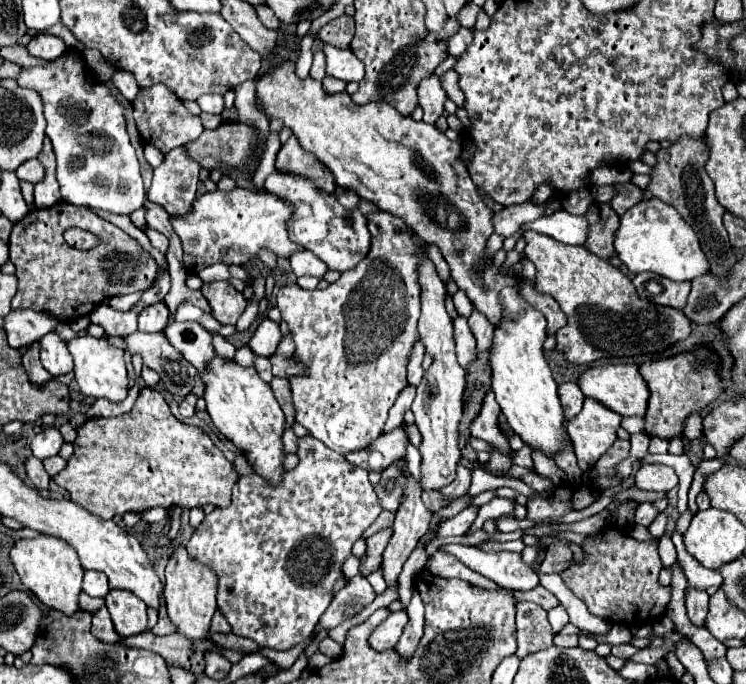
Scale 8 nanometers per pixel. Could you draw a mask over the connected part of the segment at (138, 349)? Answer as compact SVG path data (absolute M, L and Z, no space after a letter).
M136 331L126 337L130 353L140 353L144 363L160 375L160 381L174 397L186 397L196 383L196 369L170 345L164 333Z

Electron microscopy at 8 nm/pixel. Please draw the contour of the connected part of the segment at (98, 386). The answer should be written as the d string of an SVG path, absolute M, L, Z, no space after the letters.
M80 335L68 343L68 349L74 357L74 379L80 391L86 397L108 399L112 403L120 403L128 397L128 375L124 365L124 351L112 347L106 339L96 339L90 335Z

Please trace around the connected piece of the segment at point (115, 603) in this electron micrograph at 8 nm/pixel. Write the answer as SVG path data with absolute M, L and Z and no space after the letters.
M110 591L106 597L106 609L112 617L112 623L120 637L132 637L144 633L148 617L146 605L140 597L134 597L130 591Z

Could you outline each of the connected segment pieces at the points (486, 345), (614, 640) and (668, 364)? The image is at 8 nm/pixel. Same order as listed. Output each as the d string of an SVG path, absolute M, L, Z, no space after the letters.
M473 309L468 322L476 339L478 352L488 352L493 342L493 325L476 309Z
M616 627L612 629L608 635L604 637L596 637L592 635L598 643L610 643L610 645L620 645L620 643L632 643L632 637L630 637L630 631L624 629L624 627Z
M706 347L694 349L686 355L676 355L672 359L648 361L640 367L640 375L648 385L650 399L646 411L646 435L658 439L674 439L682 435L684 421L688 415L702 411L710 401L722 393L722 383L718 375L718 357Z

